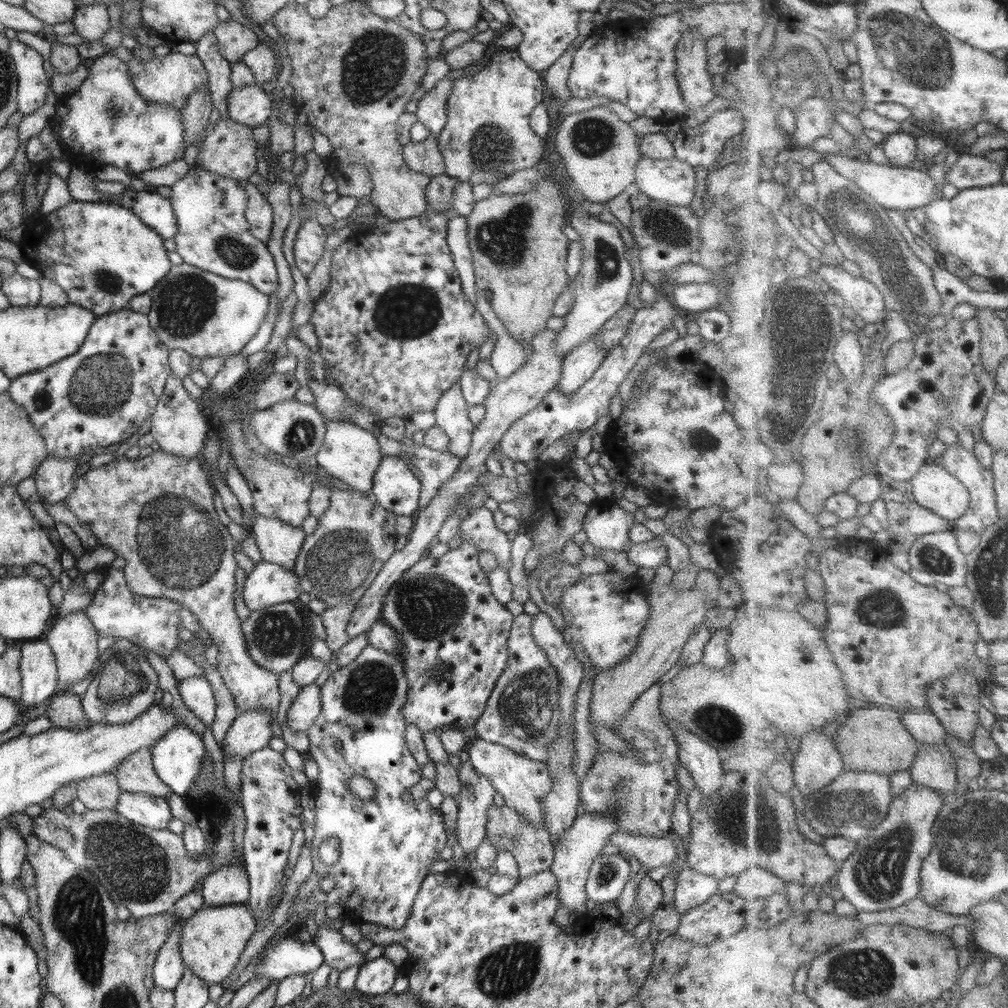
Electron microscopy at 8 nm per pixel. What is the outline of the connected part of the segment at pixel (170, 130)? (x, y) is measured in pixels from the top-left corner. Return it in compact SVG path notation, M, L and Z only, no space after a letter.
M111 52L98 57L88 71L88 77L76 92L66 100L62 97L57 98L56 113L50 118L54 132L61 137L63 146L70 148L70 154L82 154L82 166L92 170L92 162L100 168L106 168L106 165L110 164L137 176L183 158L185 152L182 151L184 128L181 110L175 110L164 104L146 102L135 90L127 64Z

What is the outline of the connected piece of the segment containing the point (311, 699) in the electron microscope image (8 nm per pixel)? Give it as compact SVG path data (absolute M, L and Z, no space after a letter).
M315 684L301 687L287 711L286 725L295 732L304 732L316 722L320 710L322 710L320 687Z

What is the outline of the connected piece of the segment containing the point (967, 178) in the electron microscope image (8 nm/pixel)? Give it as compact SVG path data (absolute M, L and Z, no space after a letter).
M974 153L963 154L946 174L946 181L960 190L995 186L1004 180L1005 165Z

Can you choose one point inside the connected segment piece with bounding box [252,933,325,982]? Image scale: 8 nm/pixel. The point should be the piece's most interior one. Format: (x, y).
(288, 956)

